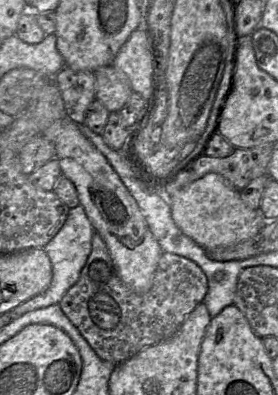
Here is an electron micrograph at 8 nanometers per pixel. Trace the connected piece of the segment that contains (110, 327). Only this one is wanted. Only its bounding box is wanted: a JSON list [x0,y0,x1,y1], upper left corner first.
[58,232,207,366]

